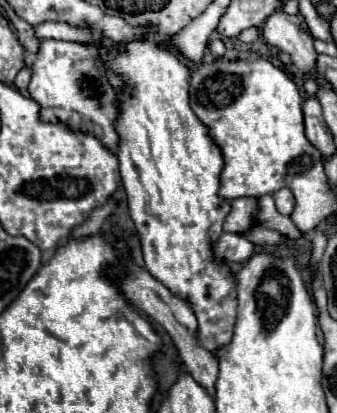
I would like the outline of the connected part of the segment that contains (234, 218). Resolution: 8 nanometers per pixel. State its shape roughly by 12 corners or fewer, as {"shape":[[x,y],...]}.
{"shape":[[259,198],[231,200],[223,230],[245,234],[259,214]]}

